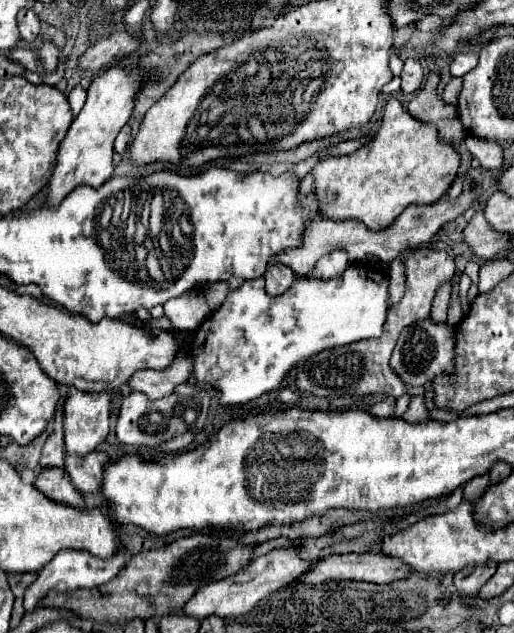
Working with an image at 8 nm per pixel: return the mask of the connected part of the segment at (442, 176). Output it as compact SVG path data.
M390 98L384 110L382 126L376 138L362 150L356 150L348 156L326 158L318 162L312 170L314 176L314 194L318 200L318 214L330 220L362 220L368 228L380 230L390 226L396 216L410 204L434 204L450 188L460 166L460 156L454 146L440 144L436 128L430 124L418 122L396 98Z

